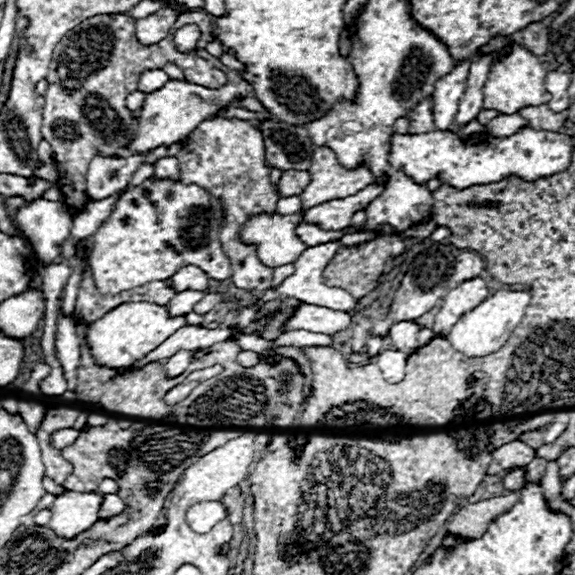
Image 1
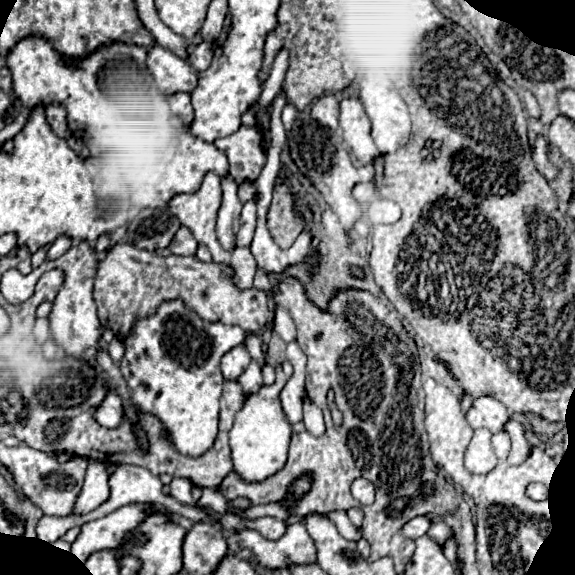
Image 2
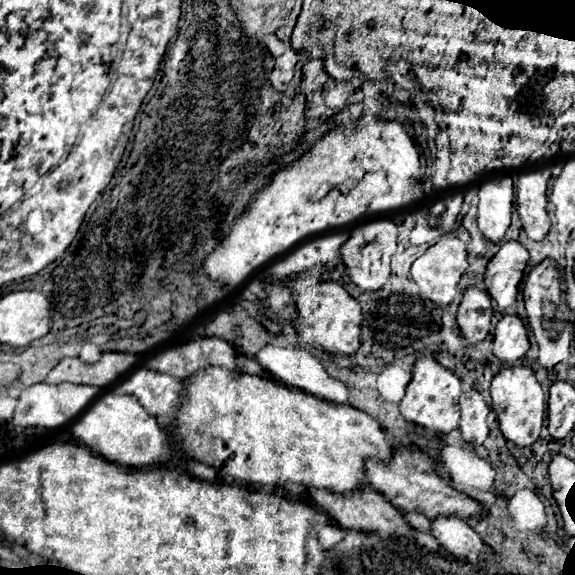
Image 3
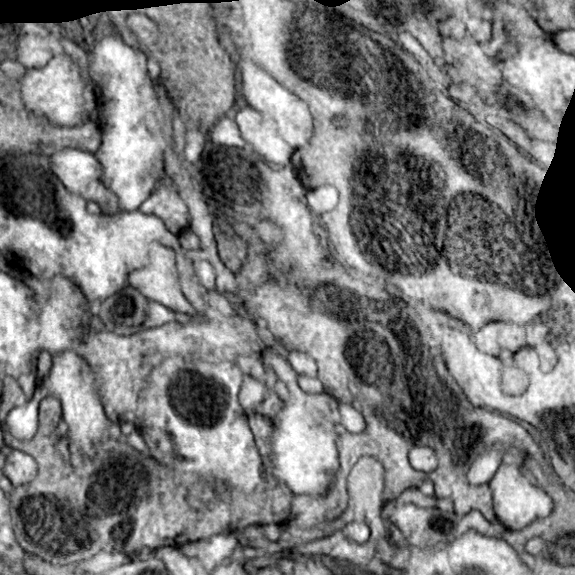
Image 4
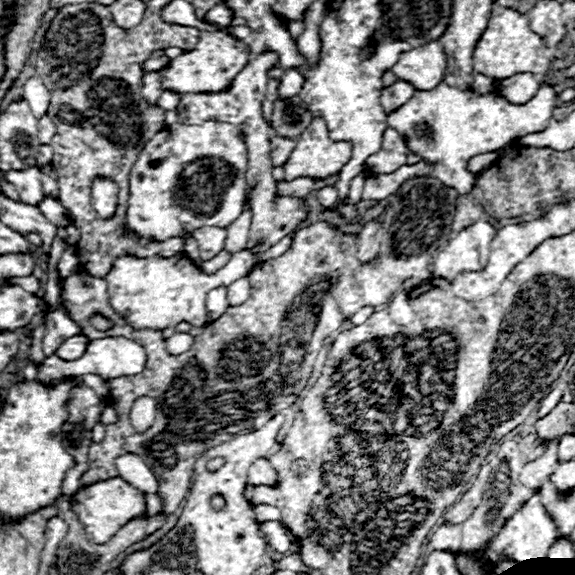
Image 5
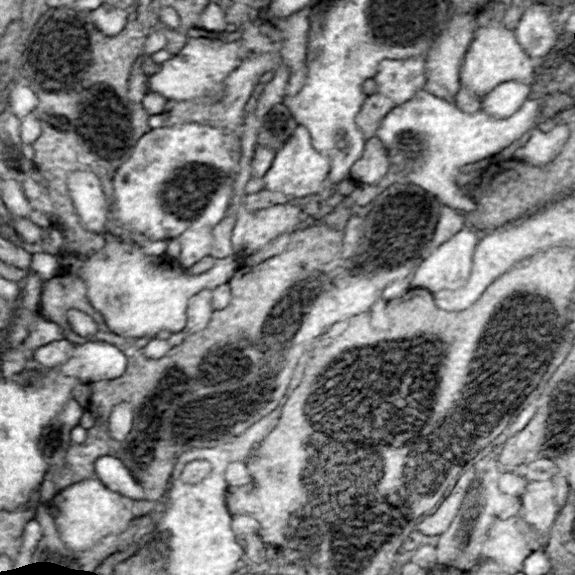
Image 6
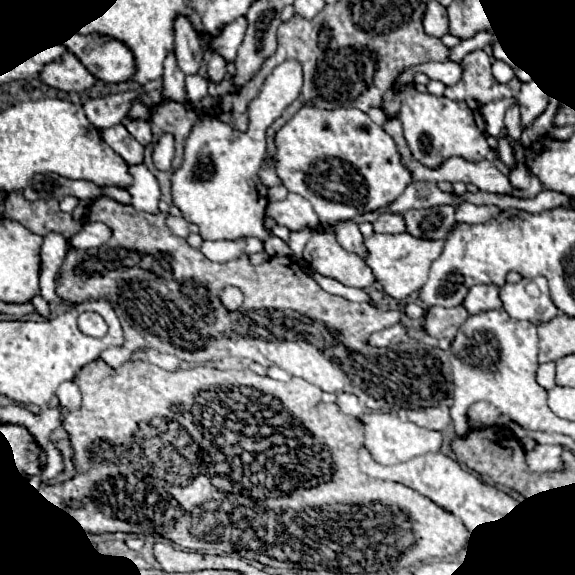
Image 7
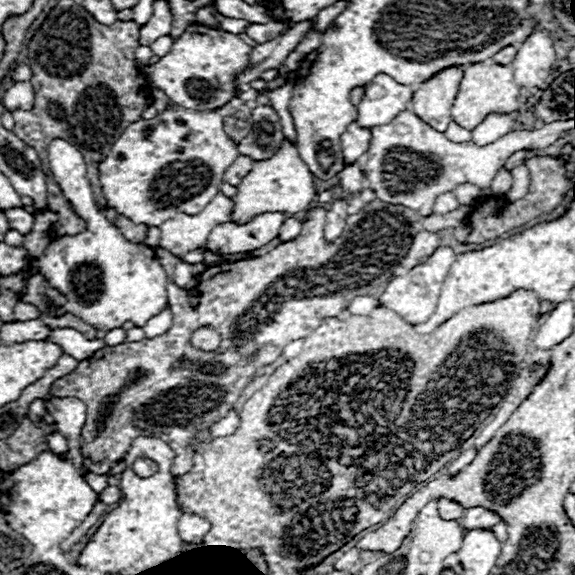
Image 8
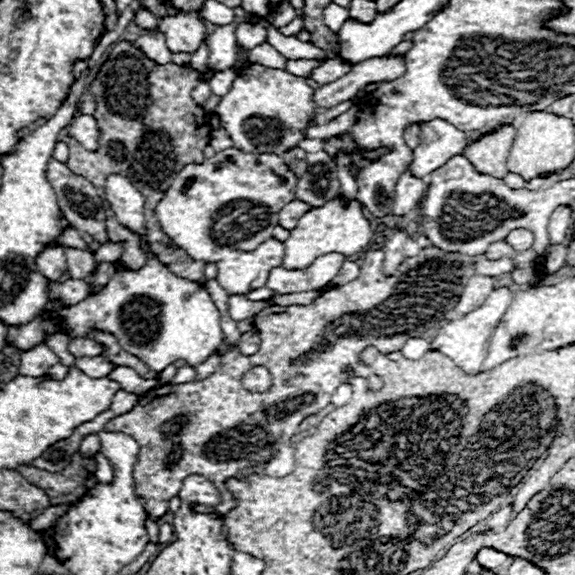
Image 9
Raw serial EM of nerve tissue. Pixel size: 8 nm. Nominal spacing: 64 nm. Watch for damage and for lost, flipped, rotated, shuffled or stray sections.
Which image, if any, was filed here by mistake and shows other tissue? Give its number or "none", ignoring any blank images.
3

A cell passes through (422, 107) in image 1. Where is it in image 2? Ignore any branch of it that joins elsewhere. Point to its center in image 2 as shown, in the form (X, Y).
(180, 104)

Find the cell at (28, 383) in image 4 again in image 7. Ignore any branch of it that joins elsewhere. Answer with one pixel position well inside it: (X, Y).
(493, 113)

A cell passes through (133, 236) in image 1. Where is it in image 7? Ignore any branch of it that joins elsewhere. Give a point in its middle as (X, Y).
(341, 163)

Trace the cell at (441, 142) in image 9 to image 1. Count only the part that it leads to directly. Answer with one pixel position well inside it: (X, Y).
(449, 90)

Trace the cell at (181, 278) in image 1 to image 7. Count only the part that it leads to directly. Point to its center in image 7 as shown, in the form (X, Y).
(295, 213)

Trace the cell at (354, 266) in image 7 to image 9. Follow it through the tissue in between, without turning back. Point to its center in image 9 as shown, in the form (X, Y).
(322, 273)

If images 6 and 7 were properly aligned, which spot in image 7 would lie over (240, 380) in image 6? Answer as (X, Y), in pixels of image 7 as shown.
(194, 316)

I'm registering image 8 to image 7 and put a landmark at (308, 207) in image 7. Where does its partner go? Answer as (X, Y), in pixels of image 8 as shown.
(180, 221)

